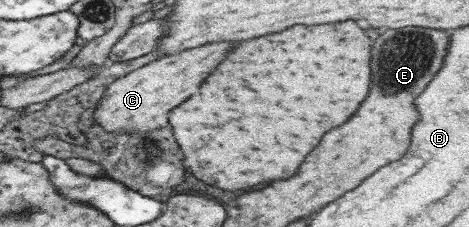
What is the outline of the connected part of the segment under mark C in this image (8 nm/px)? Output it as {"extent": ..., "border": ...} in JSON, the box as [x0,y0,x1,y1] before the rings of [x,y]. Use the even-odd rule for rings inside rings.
{"extent":[93,42,234,132],"border":[[[210,42],[190,50],[178,51],[172,55],[162,55],[156,60],[128,72],[111,82],[104,90],[102,98],[96,102],[93,122],[99,124],[105,132],[123,131],[150,132],[166,124],[170,108],[182,104],[192,96],[200,82],[214,70],[216,64],[234,48],[234,42]]]}

